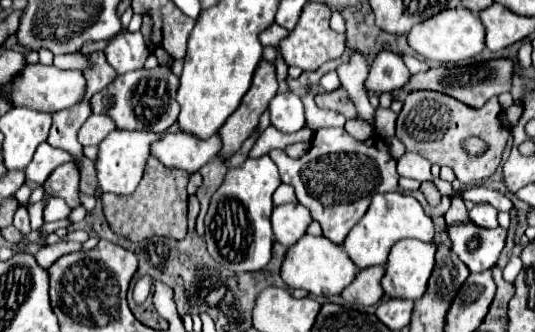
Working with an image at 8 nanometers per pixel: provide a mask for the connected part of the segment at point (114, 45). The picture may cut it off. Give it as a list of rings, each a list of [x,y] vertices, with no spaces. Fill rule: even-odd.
[[[120,32],[104,48],[106,62],[116,70],[116,74],[126,74],[144,66],[150,50],[144,42],[142,32]]]

